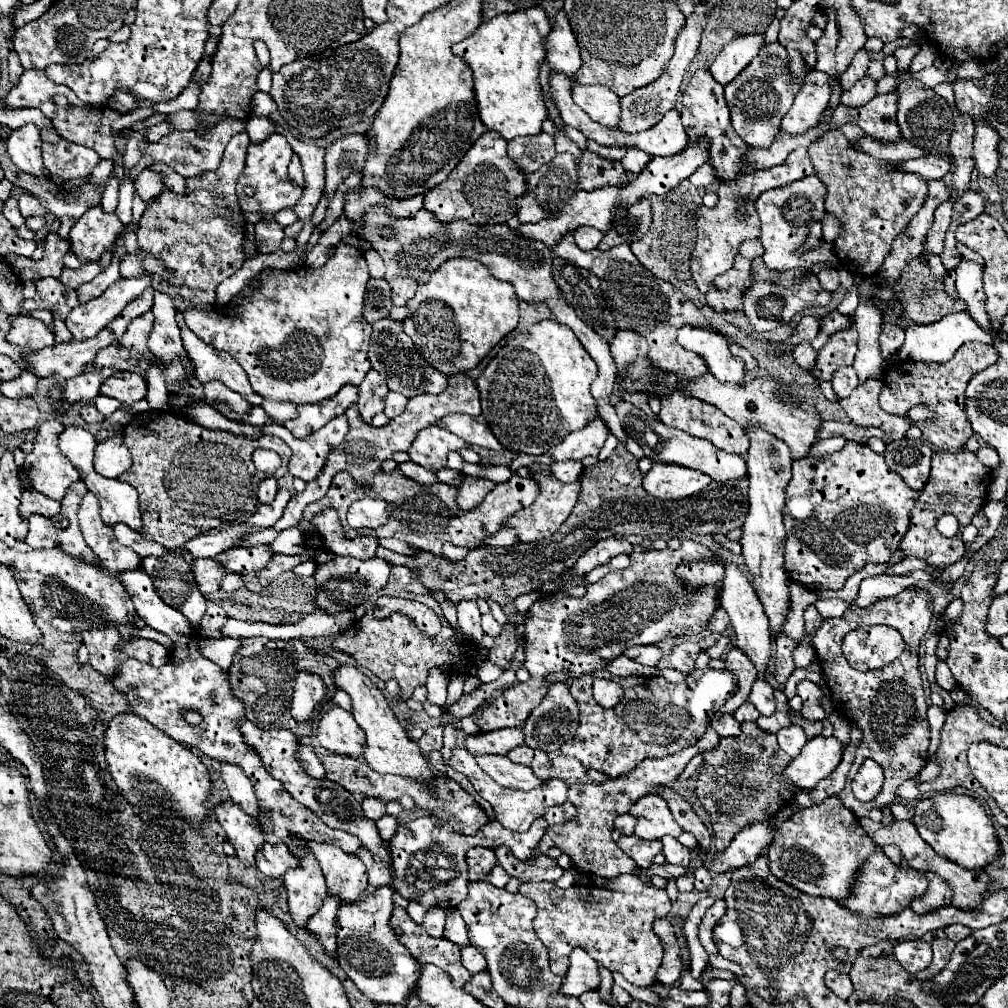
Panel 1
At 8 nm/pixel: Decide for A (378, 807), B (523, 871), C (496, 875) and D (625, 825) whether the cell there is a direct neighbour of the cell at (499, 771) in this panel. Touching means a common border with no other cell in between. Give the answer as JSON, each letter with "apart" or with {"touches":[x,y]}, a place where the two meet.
{"A":"apart","B":"apart","C":"apart","D":"apart"}

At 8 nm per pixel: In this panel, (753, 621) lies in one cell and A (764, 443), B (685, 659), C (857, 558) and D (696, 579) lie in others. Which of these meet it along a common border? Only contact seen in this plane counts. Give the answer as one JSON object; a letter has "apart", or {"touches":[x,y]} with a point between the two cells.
{"A":{"touches":[764,612]},"B":"apart","C":"apart","D":{"touches":[722,573]}}

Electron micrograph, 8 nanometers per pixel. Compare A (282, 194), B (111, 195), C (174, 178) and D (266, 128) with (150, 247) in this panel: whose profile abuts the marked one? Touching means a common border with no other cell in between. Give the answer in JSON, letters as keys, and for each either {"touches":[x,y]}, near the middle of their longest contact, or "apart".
{"A":{"touches":[238,179]},"B":"apart","C":{"touches":[178,193]},"D":{"touches":[247,137]}}

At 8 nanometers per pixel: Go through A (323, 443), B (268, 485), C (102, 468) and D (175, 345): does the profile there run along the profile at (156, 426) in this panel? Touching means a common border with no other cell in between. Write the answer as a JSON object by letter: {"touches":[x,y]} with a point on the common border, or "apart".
{"A":{"touches":[285,443]},"B":{"touches":[257,489]},"C":{"touches":[129,455]},"D":"apart"}

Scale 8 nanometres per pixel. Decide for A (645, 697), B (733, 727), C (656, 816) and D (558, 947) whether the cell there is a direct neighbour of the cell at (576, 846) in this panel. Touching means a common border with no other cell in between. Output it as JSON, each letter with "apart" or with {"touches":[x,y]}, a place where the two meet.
{"A":{"touches":[662,757]},"B":{"touches":[715,730]},"C":{"touches":[637,800]},"D":{"touches":[620,875]}}

